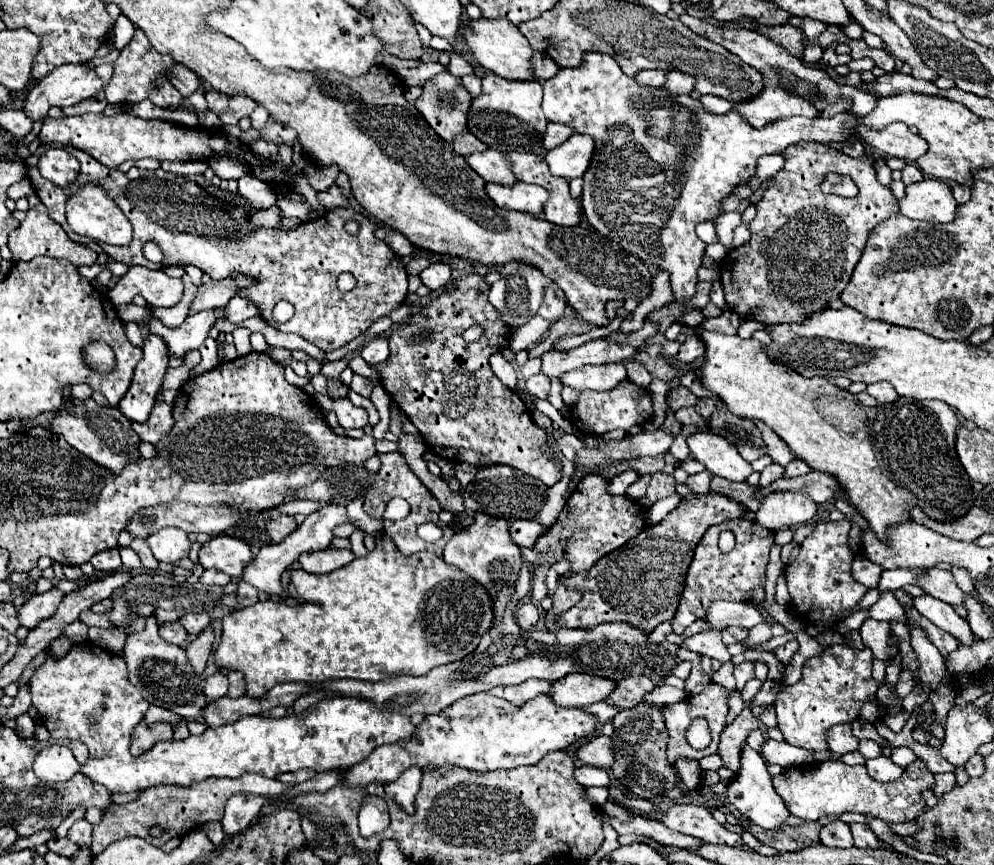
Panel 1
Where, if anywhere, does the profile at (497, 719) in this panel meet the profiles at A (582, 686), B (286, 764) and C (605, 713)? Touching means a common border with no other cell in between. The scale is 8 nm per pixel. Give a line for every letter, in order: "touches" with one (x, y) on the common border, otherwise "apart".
A: touches (562, 705)
B: touches (380, 746)
C: touches (593, 715)

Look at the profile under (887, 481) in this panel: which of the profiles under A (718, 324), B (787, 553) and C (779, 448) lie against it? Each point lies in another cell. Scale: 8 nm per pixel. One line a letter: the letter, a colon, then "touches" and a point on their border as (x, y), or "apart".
A: touches (720, 332)
B: apart
C: touches (776, 434)

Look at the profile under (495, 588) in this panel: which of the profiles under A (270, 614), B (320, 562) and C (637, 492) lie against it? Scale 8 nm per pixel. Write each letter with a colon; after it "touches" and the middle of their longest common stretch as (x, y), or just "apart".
A: touches (477, 581)
B: apart
C: apart

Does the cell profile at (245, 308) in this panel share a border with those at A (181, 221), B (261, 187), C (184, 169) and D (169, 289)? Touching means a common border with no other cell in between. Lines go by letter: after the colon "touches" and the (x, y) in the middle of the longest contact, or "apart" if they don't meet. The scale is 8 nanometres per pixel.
A: touches (251, 301)
B: apart
C: apart
D: apart

